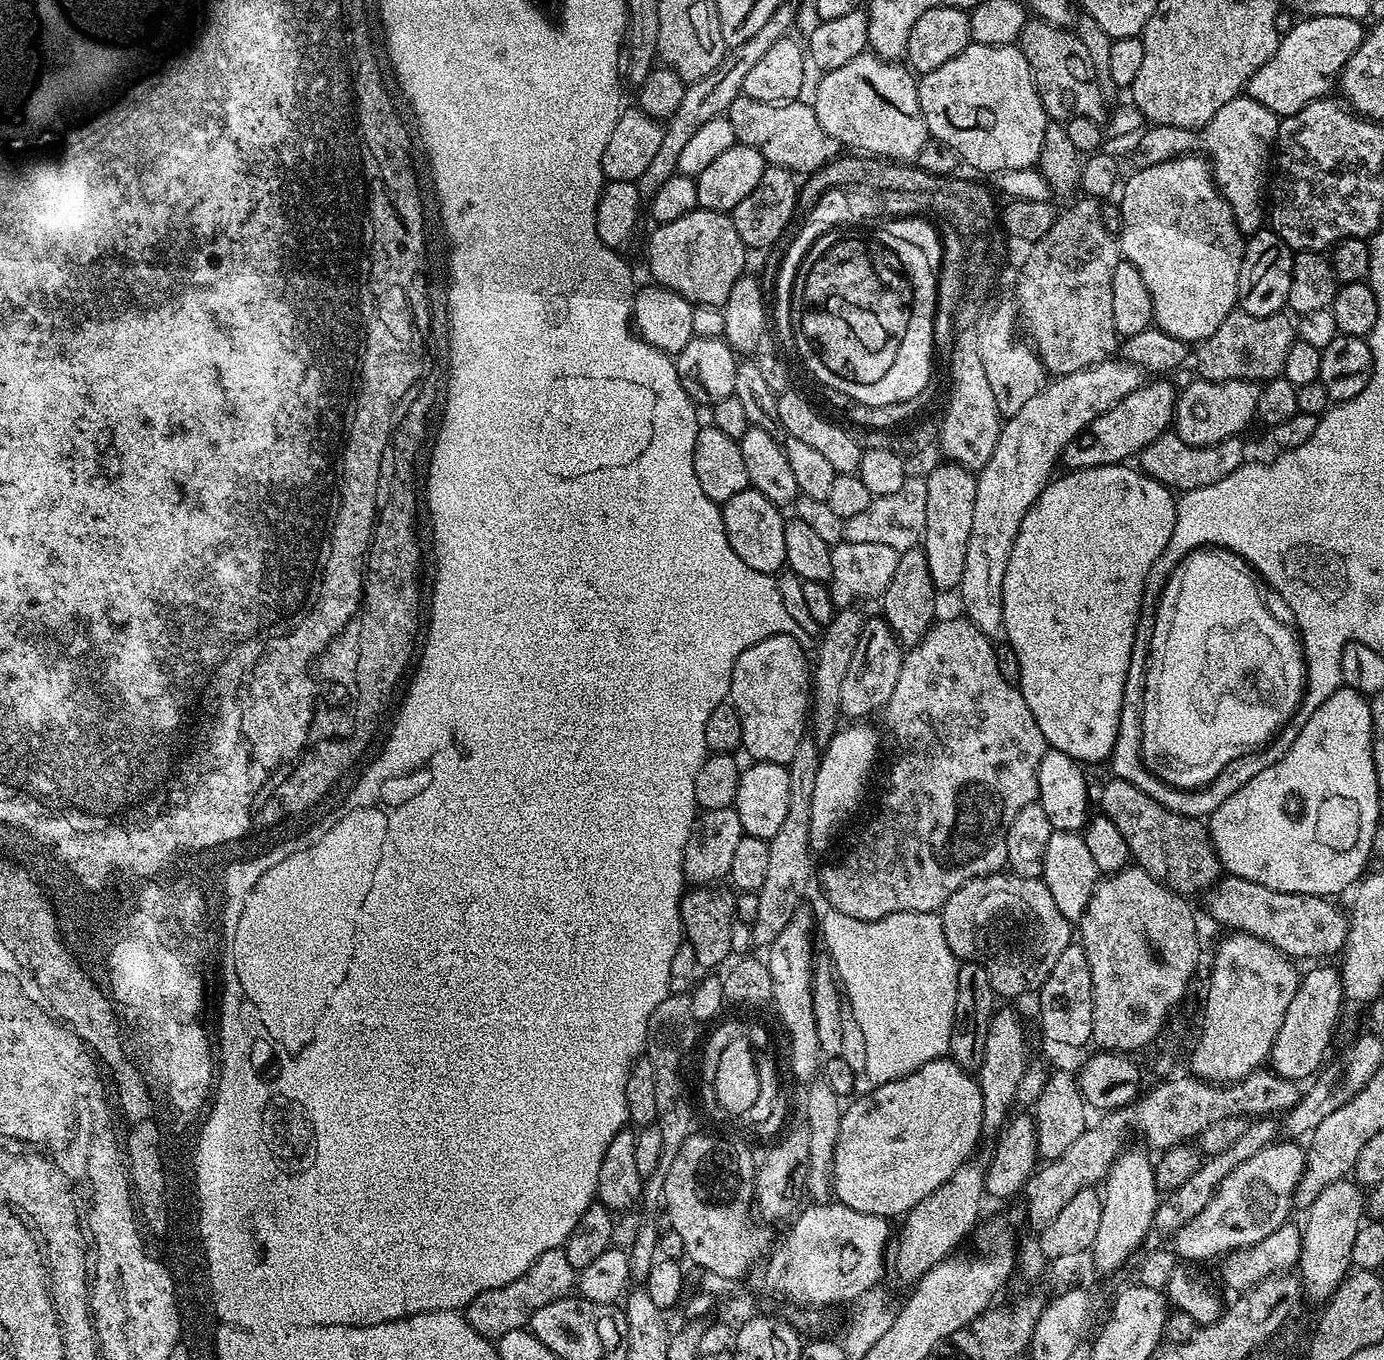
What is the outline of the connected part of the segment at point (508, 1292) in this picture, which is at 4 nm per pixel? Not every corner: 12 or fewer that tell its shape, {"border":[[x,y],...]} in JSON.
{"border":[[547,1252],[526,1274],[482,1290],[466,1315],[495,1342],[573,1295],[578,1270]]}

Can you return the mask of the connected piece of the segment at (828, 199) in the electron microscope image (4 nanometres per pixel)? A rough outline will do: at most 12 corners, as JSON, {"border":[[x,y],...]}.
{"border":[[847,187],[819,194],[816,209],[776,268],[770,324],[784,348],[795,349],[792,287],[818,237],[872,218],[872,197]]}

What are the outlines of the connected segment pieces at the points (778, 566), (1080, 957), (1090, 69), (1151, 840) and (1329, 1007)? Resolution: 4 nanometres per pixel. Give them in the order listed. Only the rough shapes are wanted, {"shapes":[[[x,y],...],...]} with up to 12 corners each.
{"shapes":[[[754,487],[720,513],[734,554],[772,576],[787,565],[786,516]],[[1073,942],[1038,993],[1038,1023],[1052,1044],[1092,1040],[1094,986]],[[1039,18],[1018,46],[1049,117],[1105,119],[1075,31]],[[1109,779],[1099,810],[1131,859],[1185,898],[1221,879],[1203,819]],[[1335,967],[1305,971],[1274,1038],[1271,1071],[1325,1063],[1344,1003]]]}

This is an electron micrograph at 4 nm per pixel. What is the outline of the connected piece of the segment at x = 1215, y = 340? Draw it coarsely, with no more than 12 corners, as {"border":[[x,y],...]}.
{"border":[[1231,312],[1199,341],[1199,379],[1273,380],[1297,340],[1287,315]]}

